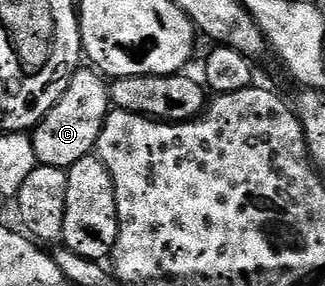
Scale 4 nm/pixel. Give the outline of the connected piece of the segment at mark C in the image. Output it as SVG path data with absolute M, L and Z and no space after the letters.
M80 67L71 76L65 95L61 95L58 103L30 134L36 162L49 167L70 169L73 163L77 163L77 159L88 156L94 150L101 135L101 127L111 108L108 82L94 68Z

